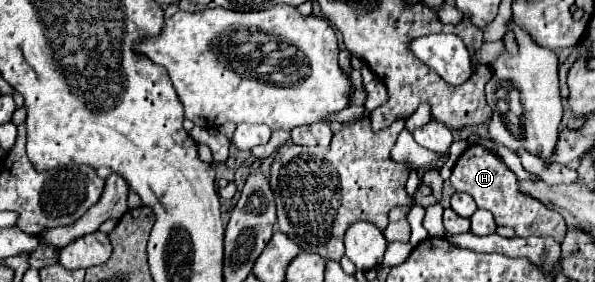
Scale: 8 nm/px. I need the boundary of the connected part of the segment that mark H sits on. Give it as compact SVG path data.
M471 145L457 161L453 175L451 175L451 185L457 191L469 193L479 209L487 209L493 213L497 225L507 225L513 227L519 237L529 237L529 235L541 235L541 237L555 237L555 241L561 241L567 225L563 217L551 209L547 209L543 203L535 201L533 197L521 195L517 189L517 177L511 169L505 167L505 163L487 151L481 145Z

